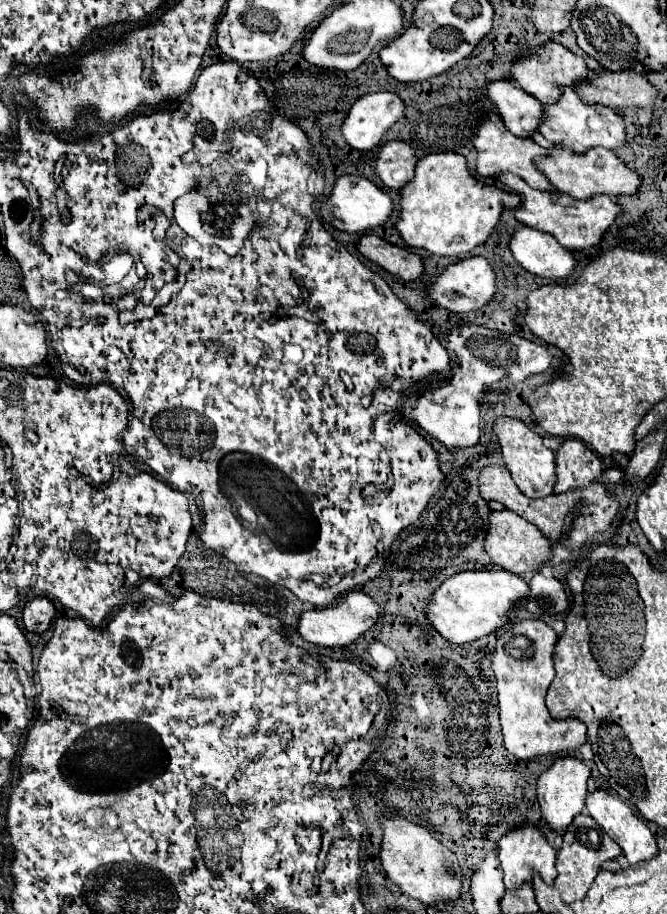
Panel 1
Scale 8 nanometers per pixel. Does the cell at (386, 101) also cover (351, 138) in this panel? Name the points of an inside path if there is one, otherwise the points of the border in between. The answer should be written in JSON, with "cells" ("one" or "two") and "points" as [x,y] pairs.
{"cells":"one","points":[[359,128]]}

